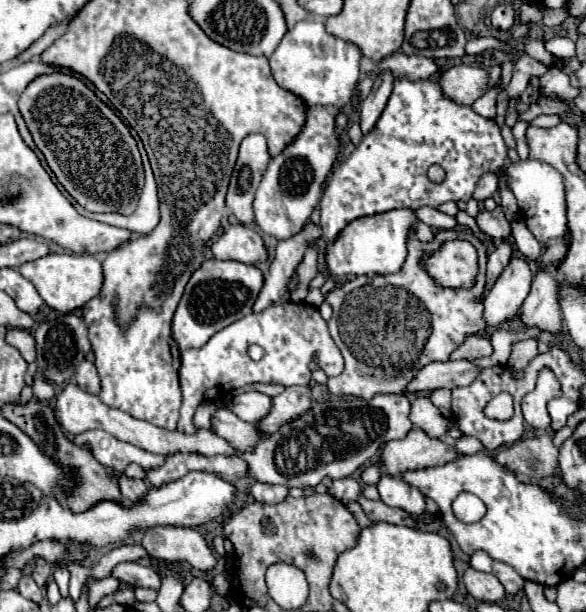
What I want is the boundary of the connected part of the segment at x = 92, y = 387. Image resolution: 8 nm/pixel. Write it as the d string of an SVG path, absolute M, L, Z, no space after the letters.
M90 361L80 363L80 367L76 369L76 383L88 393L94 393L94 395L100 393L100 377L94 363Z

